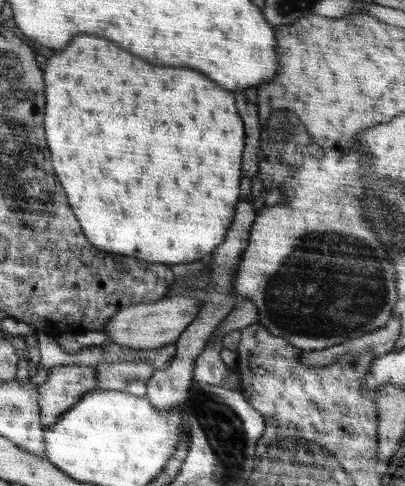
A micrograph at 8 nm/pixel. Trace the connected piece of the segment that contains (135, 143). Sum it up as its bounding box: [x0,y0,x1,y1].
[43,34,245,265]

